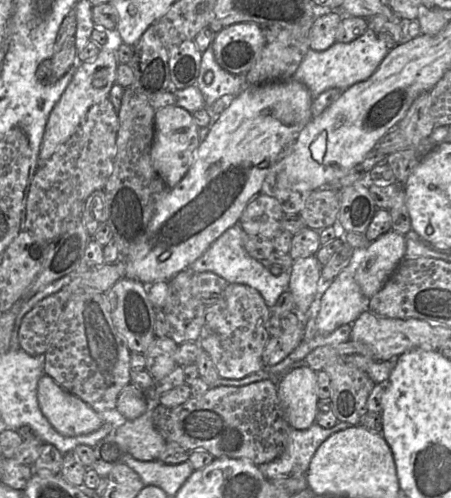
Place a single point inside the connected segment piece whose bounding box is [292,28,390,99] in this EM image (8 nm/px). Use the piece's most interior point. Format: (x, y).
(342, 65)

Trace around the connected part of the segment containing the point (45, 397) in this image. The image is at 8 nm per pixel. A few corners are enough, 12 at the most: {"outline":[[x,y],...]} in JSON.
{"outline":[[46,374],[38,381],[43,415],[65,436],[105,422]]}

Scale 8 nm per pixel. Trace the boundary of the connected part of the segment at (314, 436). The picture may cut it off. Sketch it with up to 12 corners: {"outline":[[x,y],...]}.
{"outline":[[356,424],[289,427],[282,454],[258,465],[267,479],[306,475],[319,446]]}

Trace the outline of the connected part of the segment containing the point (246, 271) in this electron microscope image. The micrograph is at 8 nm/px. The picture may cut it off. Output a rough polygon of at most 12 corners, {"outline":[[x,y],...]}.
{"outline":[[228,228],[188,269],[250,286],[272,308],[291,270],[272,275],[252,258],[244,230]]}

